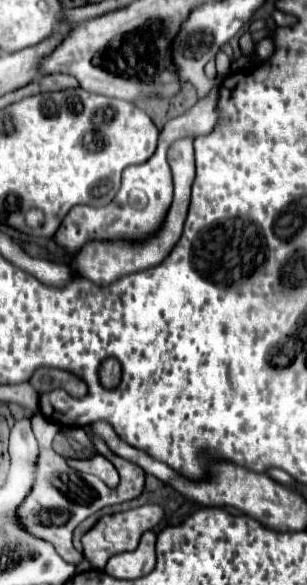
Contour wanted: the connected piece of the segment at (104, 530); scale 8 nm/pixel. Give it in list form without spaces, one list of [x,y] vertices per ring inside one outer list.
[[[143,505],[131,510],[125,511],[125,513],[117,513],[115,517],[103,517],[99,519],[99,523],[89,531],[85,533],[83,537],[83,555],[91,561],[91,565],[95,569],[105,569],[107,561],[117,555],[117,553],[123,553],[123,551],[135,551],[137,545],[139,545],[139,539],[145,531],[153,529],[163,517],[163,509],[158,505]]]

